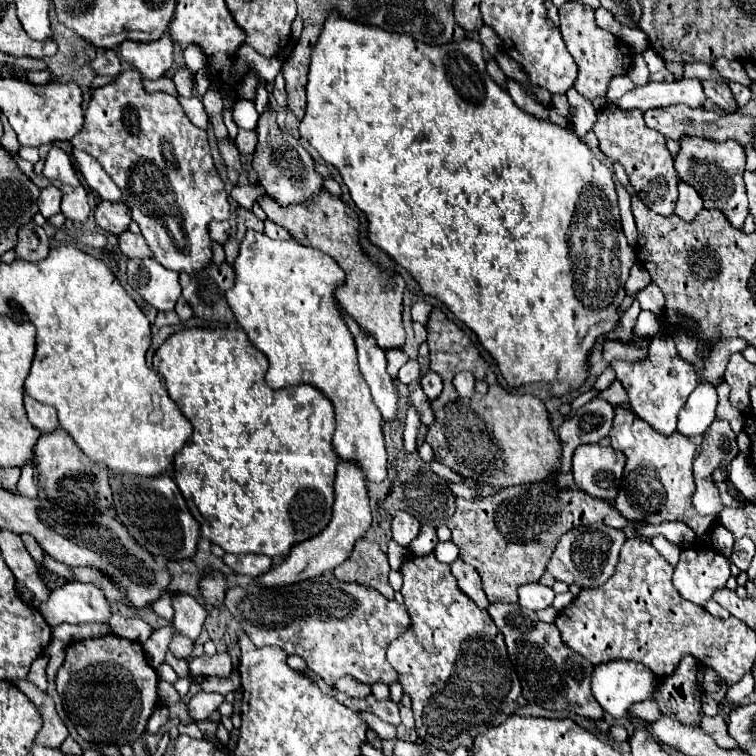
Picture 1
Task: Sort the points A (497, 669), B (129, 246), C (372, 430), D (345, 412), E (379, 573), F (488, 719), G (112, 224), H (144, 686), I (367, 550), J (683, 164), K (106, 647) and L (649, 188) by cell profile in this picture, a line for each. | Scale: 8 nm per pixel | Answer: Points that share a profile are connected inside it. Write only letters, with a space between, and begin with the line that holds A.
A F
B
C D
E I
G
H K
J
L

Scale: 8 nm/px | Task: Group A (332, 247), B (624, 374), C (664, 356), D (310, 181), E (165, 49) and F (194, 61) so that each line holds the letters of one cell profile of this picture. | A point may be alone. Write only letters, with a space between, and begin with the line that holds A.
A
B C
D
E
F

